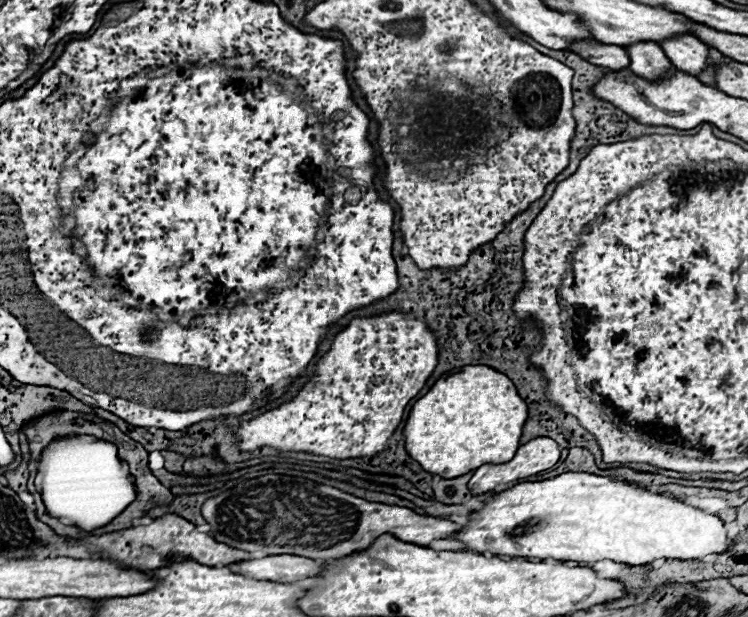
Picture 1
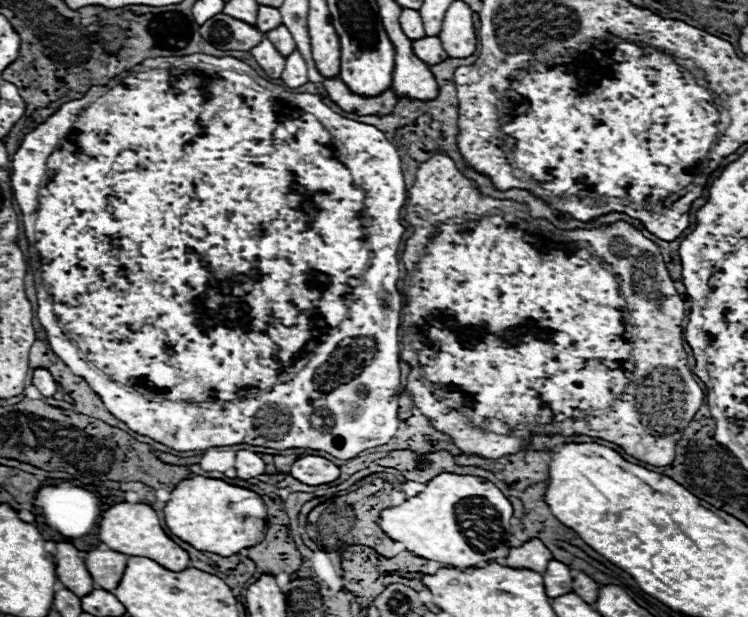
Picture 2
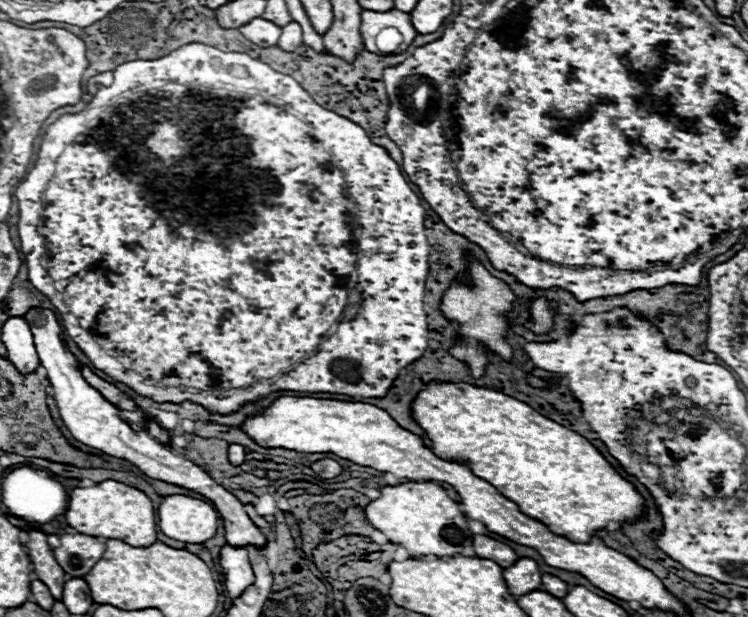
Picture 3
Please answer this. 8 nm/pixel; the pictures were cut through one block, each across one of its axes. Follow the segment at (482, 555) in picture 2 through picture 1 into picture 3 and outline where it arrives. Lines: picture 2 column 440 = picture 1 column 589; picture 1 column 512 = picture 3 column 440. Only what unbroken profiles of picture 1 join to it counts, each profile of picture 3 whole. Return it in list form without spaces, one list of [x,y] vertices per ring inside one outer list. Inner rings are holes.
[[[406,482],[398,486],[384,486],[380,498],[372,500],[364,514],[368,522],[384,532],[392,544],[400,544],[410,556],[456,556],[466,546],[472,546],[472,534],[468,530],[468,520],[446,490],[432,482]]]

